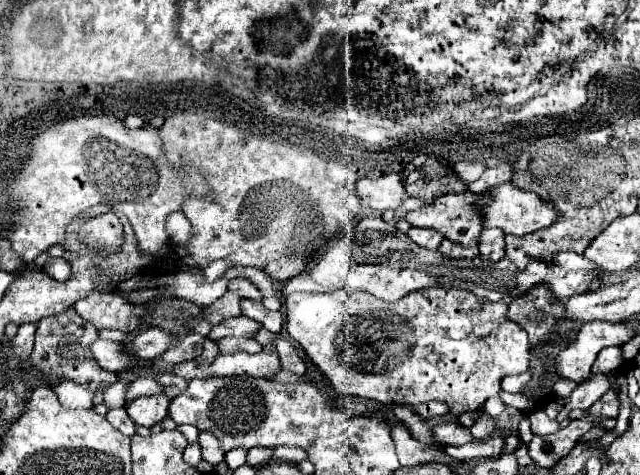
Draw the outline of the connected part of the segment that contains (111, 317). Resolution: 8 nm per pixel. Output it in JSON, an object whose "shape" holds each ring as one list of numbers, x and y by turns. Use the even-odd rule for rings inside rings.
{"shape":[[89,293,85,299,77,301,75,311,91,321,97,329,119,329,131,333,139,327,145,307,127,303,121,293]]}

